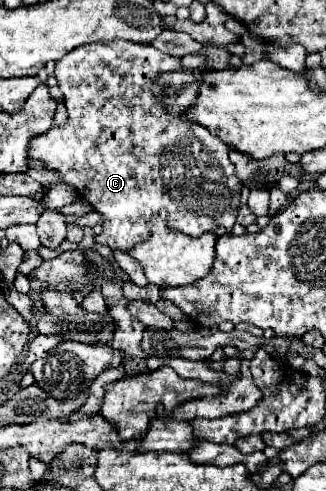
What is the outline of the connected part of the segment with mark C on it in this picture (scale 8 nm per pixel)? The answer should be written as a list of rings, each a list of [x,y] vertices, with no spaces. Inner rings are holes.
[[[114,40],[114,42],[94,42],[94,44],[86,44],[86,46],[78,46],[78,50],[72,50],[70,54],[64,54],[58,62],[56,62],[56,70],[54,70],[54,76],[58,80],[58,86],[60,90],[64,90],[64,102],[66,102],[66,108],[68,108],[68,122],[64,126],[52,126],[46,134],[42,136],[36,136],[32,138],[30,142],[30,148],[28,148],[28,154],[36,160],[42,160],[46,164],[46,168],[54,168],[62,174],[62,180],[70,186],[74,186],[92,206],[94,210],[98,210],[102,216],[104,216],[104,232],[98,234],[94,240],[98,244],[106,244],[110,248],[118,248],[122,252],[130,250],[134,244],[138,244],[138,239],[142,239],[141,242],[146,240],[149,235],[148,220],[156,214],[160,214],[162,210],[168,214],[166,218],[166,224],[174,230],[180,230],[184,234],[190,234],[192,238],[196,236],[202,236],[206,232],[212,232],[216,236],[222,236],[222,234],[230,234],[234,222],[236,222],[236,214],[238,214],[238,208],[240,208],[240,190],[242,190],[242,184],[240,180],[236,178],[236,170],[234,166],[230,164],[228,160],[228,152],[230,148],[220,140],[216,138],[214,134],[210,134],[210,130],[206,130],[204,126],[198,126],[198,122],[190,122],[186,120],[186,114],[190,112],[190,108],[194,106],[196,98],[198,98],[198,86],[200,86],[200,80],[184,86],[184,88],[166,88],[164,90],[164,96],[156,96],[154,94],[154,86],[158,86],[158,74],[162,72],[170,72],[170,70],[178,70],[182,68],[180,64],[166,64],[166,54],[162,54],[160,50],[156,50],[154,46],[150,44],[134,44],[134,42],[126,42],[126,40]]]

